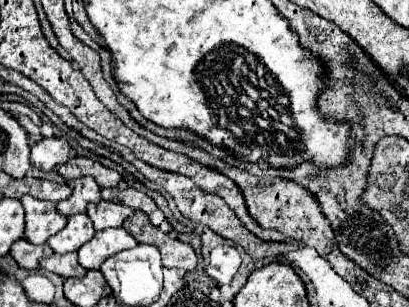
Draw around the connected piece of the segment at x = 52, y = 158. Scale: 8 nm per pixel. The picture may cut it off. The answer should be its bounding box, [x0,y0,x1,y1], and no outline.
[31,137,71,171]

